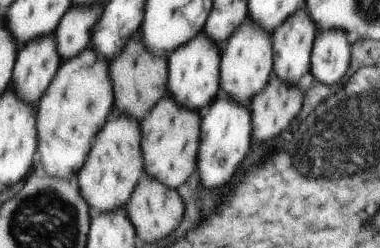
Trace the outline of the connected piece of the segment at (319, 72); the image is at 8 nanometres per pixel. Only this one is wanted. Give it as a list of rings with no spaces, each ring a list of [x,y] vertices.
[[[343,30],[319,32],[313,43],[311,76],[317,82],[331,86],[341,81],[349,66],[350,46]]]

